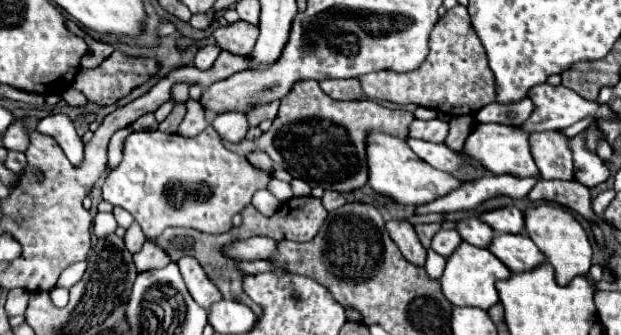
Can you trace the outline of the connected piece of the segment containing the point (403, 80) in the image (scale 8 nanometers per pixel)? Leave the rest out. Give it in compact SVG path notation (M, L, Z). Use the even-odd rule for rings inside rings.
M441 18L429 40L429 56L425 62L411 72L371 72L359 76L363 92L371 100L379 102L393 102L393 104L417 104L425 108L433 108L443 114L461 116L461 114L475 114L489 102L497 100L497 86L493 80L493 72L489 72L489 64L485 64L485 50L477 40L477 34L469 28L465 34L455 34L449 30L445 18Z

